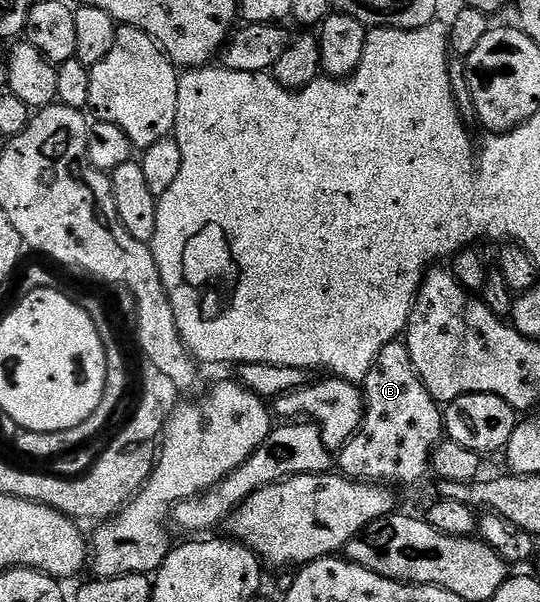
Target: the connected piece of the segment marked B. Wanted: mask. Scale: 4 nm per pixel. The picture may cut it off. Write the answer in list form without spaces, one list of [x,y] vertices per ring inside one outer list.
[[[405,341],[389,342],[384,346],[380,356],[376,358],[376,364],[372,364],[372,368],[368,372],[364,383],[364,397],[366,400],[366,411],[362,417],[362,427],[354,433],[352,440],[347,442],[341,450],[336,454],[336,466],[345,477],[352,478],[356,482],[368,482],[371,484],[383,484],[386,486],[418,486],[426,477],[431,477],[432,474],[432,459],[434,450],[438,443],[444,438],[444,410],[443,407],[433,398],[428,392],[428,388],[424,388],[424,384],[420,380],[420,376],[416,372],[416,364],[412,364],[412,356],[408,352]]]

